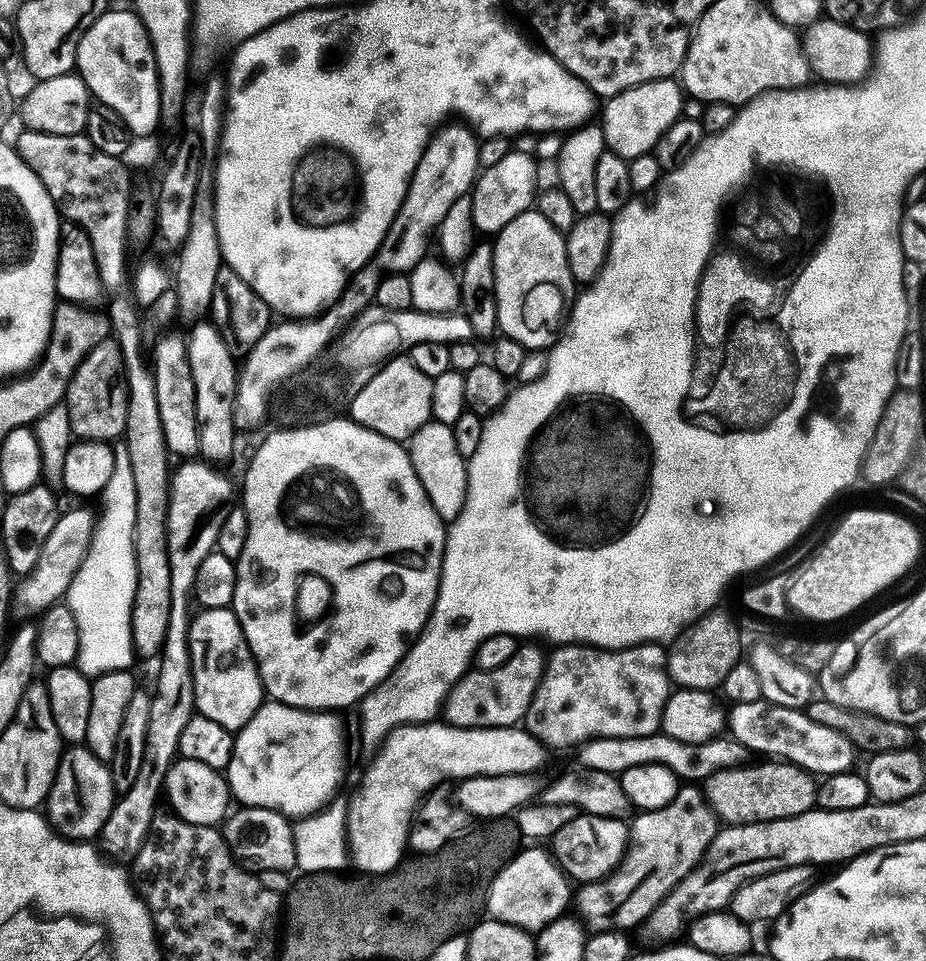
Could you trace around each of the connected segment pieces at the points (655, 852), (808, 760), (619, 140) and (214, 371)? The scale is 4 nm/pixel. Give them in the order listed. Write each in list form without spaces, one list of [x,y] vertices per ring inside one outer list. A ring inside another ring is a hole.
[[[681,786],[666,806],[658,810],[640,812],[636,821],[630,824],[630,843],[625,852],[620,867],[605,876],[603,880],[584,882],[579,885],[580,893],[575,893],[574,904],[580,907],[578,916],[589,929],[598,932],[611,932],[613,930],[632,930],[632,927],[643,925],[644,919],[690,874],[699,864],[710,842],[716,837],[718,831],[718,817],[712,811],[703,791],[696,786]]]
[[[763,698],[758,702],[735,705],[730,711],[729,735],[746,745],[750,752],[770,754],[772,756],[769,757],[796,764],[815,776],[846,772],[855,765],[856,749],[850,740],[840,731],[814,722],[807,711],[778,706]],[[732,723],[738,726],[732,727]]]
[[[675,79],[642,82],[630,90],[607,97],[603,101],[604,113],[598,117],[604,130],[604,142],[609,152],[616,152],[630,161],[642,154],[652,152],[656,143],[670,130],[675,120],[681,119],[680,107],[686,101],[681,85]]]
[[[200,322],[193,328],[196,329],[192,333],[187,333],[186,343],[190,374],[194,378],[196,421],[200,424],[199,455],[205,456],[208,460],[224,460],[231,454],[232,447],[236,444],[236,435],[238,435],[238,429],[232,423],[232,405],[236,398],[238,364],[226,346],[226,342],[222,342],[219,330],[211,323]]]

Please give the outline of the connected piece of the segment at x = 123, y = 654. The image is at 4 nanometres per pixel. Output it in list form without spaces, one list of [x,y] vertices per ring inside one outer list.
[[[116,442],[112,444],[112,454],[113,454],[113,464],[114,470],[110,470],[110,478],[106,482],[106,486],[104,487],[104,491],[102,493],[102,499],[104,501],[100,504],[100,512],[98,508],[98,515],[95,517],[94,520],[94,527],[92,529],[92,541],[90,542],[90,546],[86,550],[86,554],[82,558],[82,562],[78,566],[78,570],[74,574],[74,578],[70,582],[70,586],[68,587],[68,594],[66,597],[66,603],[68,609],[74,614],[74,622],[78,622],[78,654],[76,655],[76,659],[74,661],[75,667],[80,669],[80,672],[83,676],[87,676],[89,678],[95,678],[103,674],[103,672],[122,672],[128,669],[131,669],[133,666],[132,664],[132,656],[134,657],[134,649],[132,646],[132,603],[134,602],[134,590],[136,589],[136,559],[134,558],[134,510],[136,509],[136,495],[134,494],[134,470],[130,466],[130,454],[126,450],[126,446],[122,442]]]

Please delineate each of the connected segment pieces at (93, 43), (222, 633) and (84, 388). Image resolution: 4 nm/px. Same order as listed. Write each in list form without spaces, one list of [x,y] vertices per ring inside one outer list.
[[[106,10],[93,24],[87,25],[80,35],[80,41],[76,47],[75,71],[86,82],[89,93],[99,103],[110,106],[126,122],[128,131],[133,137],[150,136],[162,124],[160,119],[160,75],[156,72],[156,59],[152,53],[152,43],[148,40],[148,31],[144,29],[144,23],[136,17],[135,11],[112,12]]]
[[[231,607],[205,608],[197,611],[188,625],[188,653],[194,678],[194,708],[197,713],[218,722],[230,733],[239,732],[265,703],[266,693],[260,683],[256,660],[248,649],[242,626]]]
[[[114,338],[98,342],[74,370],[62,403],[68,408],[71,435],[80,440],[115,441],[123,437],[128,409],[124,355]]]

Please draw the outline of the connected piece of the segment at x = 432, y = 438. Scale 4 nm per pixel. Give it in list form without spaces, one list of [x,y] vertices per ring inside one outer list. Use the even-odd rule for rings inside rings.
[[[431,419],[406,441],[406,447],[410,462],[414,466],[414,474],[418,474],[418,482],[422,482],[426,498],[430,498],[430,506],[438,510],[445,522],[456,520],[468,493],[468,466],[466,458],[458,454],[452,425]]]

